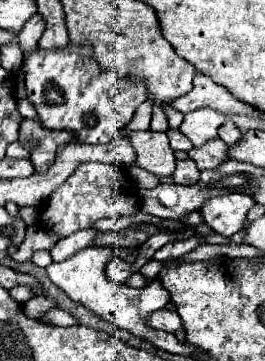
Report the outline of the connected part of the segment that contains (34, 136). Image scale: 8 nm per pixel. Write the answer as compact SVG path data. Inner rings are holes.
M22 119L18 139L30 149L30 161L34 163L36 173L46 173L54 165L56 153L62 145L78 143L72 131L50 131L40 119Z

